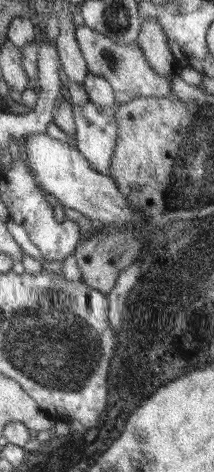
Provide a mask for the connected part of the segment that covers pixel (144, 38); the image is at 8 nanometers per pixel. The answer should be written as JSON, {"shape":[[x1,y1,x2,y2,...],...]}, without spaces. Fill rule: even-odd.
{"shape":[[150,18,141,21,141,32,138,34,138,45,144,53,144,59,148,59,148,65,160,75,177,73,174,57,168,47,168,36,164,35,162,25,158,19]]}

